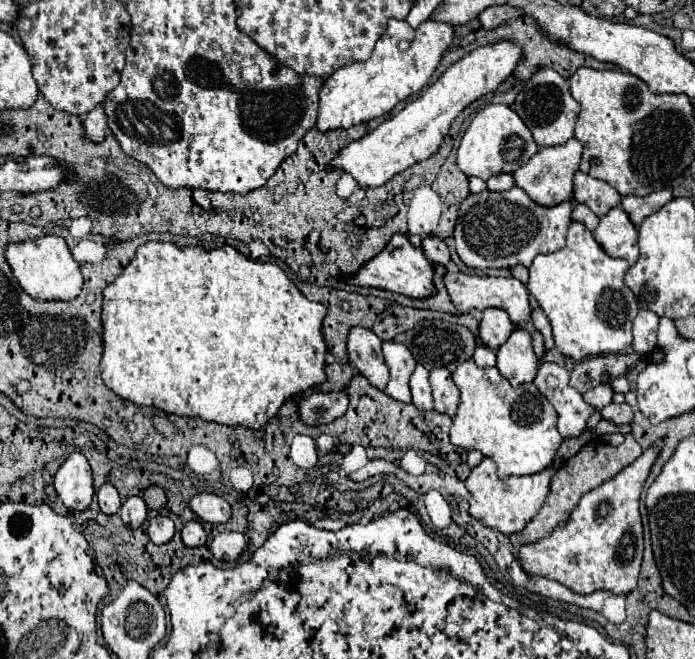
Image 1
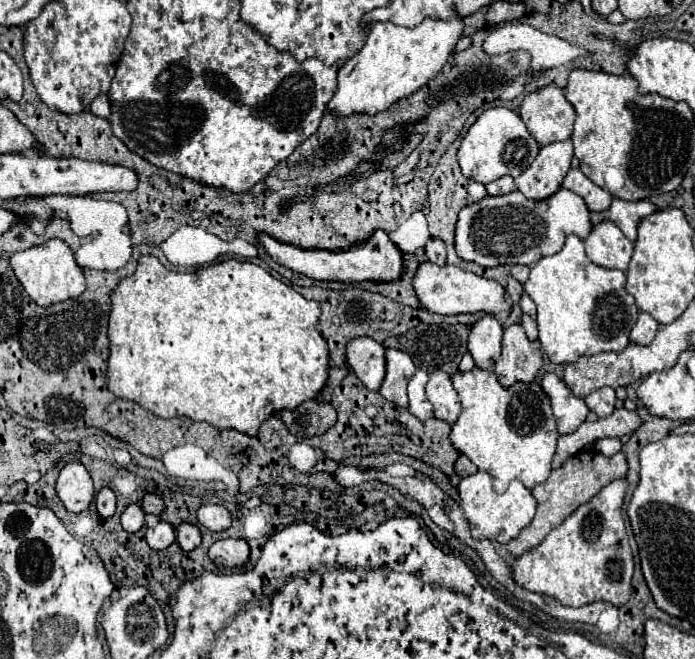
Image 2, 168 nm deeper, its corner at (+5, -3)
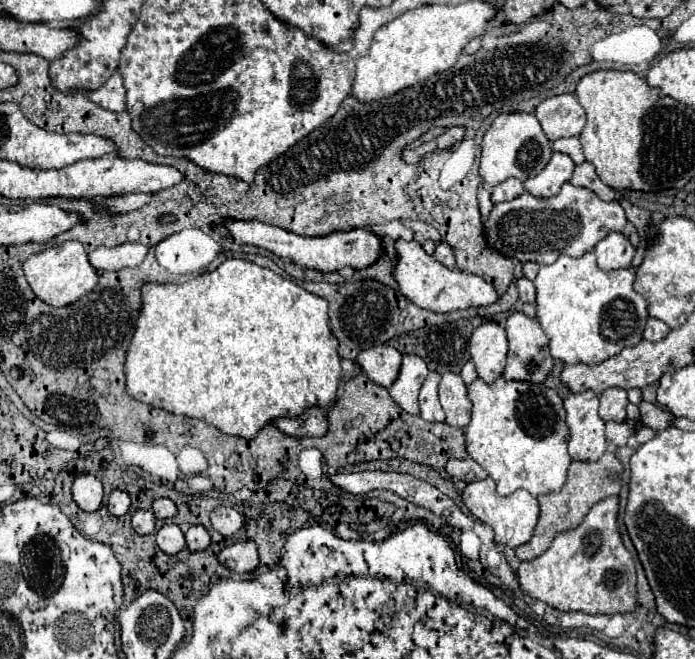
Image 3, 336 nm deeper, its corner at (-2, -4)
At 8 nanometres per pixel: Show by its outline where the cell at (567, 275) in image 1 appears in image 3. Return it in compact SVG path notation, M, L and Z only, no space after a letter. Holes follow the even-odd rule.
M584 252L580 258L570 258L562 254L552 266L542 266L538 276L534 278L536 286L536 310L538 322L542 324L548 340L550 354L554 360L562 360L564 364L598 364L610 356L616 356L622 348L634 346L642 340L644 324L648 320L646 300L632 288L634 272L630 270L610 270L604 272L596 266L594 252Z

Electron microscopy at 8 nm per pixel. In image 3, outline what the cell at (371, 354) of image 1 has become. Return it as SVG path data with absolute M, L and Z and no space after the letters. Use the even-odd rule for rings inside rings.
M378 344L360 352L356 360L374 384L390 388L398 376L402 354L388 344Z

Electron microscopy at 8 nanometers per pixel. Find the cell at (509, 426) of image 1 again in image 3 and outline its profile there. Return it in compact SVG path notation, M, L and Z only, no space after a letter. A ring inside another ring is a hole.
M500 376L492 384L484 384L480 378L472 382L468 386L468 398L472 400L472 420L464 432L466 450L480 466L488 470L488 476L494 478L496 492L500 496L508 496L518 488L528 490L532 496L558 492L566 480L572 458L568 454L568 426L564 422L562 398L556 390L532 382L506 382Z

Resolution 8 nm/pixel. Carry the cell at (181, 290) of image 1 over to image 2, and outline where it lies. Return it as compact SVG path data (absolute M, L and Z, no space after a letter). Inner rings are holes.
M143 255L139 259L137 271L123 279L111 295L113 311L109 317L109 341L111 341L111 355L109 355L109 369L107 369L107 387L111 393L115 393L121 399L135 401L149 409L151 413L167 419L167 417L189 417L193 421L205 421L217 429L237 429L245 435L257 435L259 425L271 417L273 413L279 413L283 409L295 409L307 399L315 399L323 385L327 383L329 377L329 347L327 341L321 337L317 331L317 321L321 307L317 301L305 299L301 293L293 291L279 279L271 277L265 269L261 269L255 263L249 261L237 261L237 259L227 259L223 263L215 263L211 267L201 267L195 273L175 273L165 269L157 257L153 255Z

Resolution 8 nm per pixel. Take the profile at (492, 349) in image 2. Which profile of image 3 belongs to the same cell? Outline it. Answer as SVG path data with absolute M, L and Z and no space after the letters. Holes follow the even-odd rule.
M488 320L474 330L470 338L470 356L476 364L478 376L484 382L494 382L504 372L506 352L506 332L498 322Z

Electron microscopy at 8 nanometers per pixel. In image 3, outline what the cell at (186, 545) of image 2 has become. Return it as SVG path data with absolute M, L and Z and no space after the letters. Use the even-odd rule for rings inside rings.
M190 526L186 530L186 546L192 550L192 552L200 552L204 548L210 546L210 534L204 526Z

